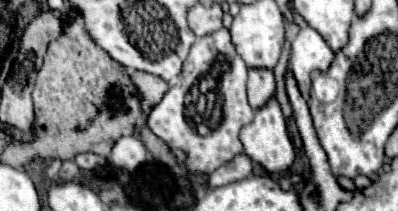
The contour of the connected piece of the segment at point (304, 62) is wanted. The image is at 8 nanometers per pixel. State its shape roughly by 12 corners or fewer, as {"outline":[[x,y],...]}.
{"outline":[[311,26],[291,44],[289,66],[309,98],[311,72],[327,70],[335,52]]}

